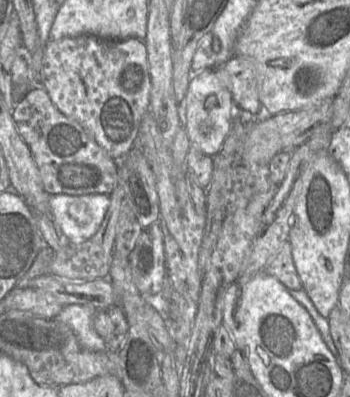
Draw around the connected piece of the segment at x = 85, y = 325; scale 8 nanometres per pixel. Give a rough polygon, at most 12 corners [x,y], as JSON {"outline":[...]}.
{"outline":[[64,306],[54,318],[68,325],[84,348],[107,350],[93,326],[98,309]]}

